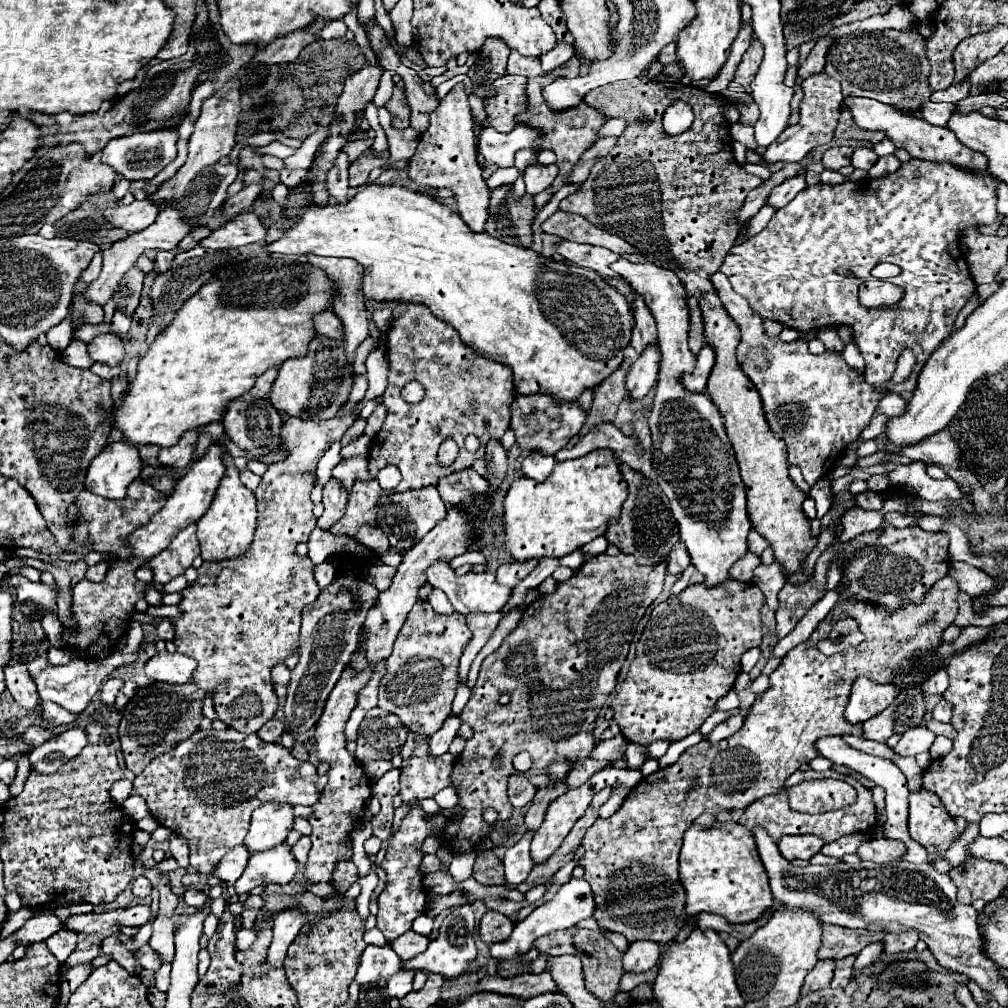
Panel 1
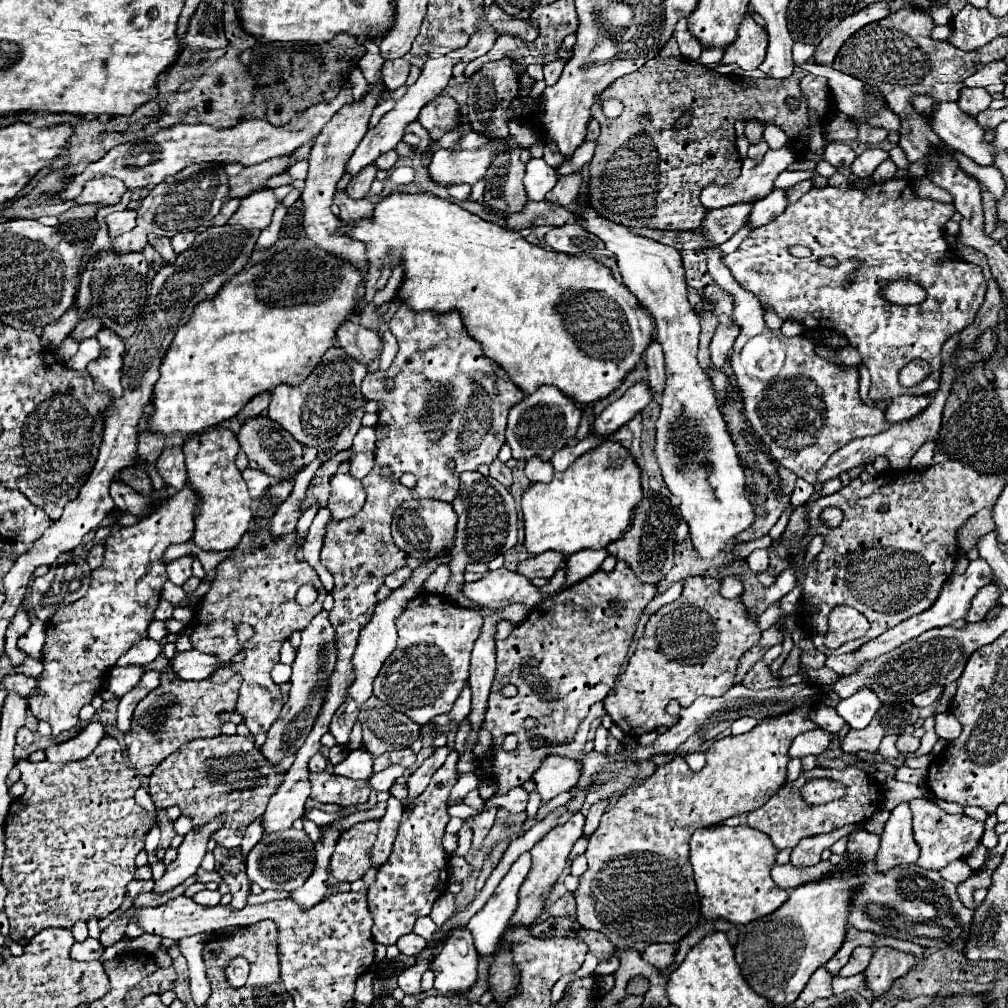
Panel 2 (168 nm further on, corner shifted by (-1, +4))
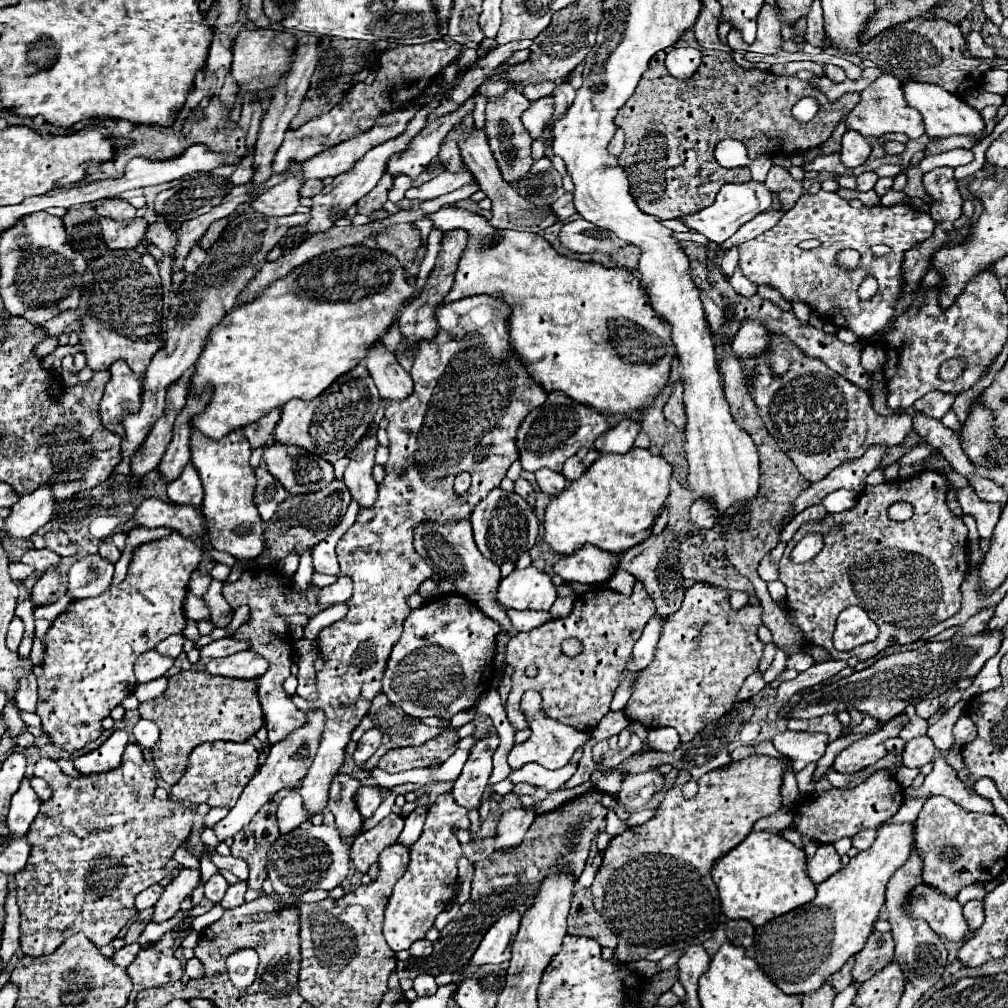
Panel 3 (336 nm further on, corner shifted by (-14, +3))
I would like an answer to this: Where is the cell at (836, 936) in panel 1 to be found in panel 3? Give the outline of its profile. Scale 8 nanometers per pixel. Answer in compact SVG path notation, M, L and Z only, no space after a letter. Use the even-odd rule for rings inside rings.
M850 958L850 960L842 966L842 970L838 970L836 974L832 974L832 976L828 978L828 982L834 986L836 992L842 992L846 986L852 984L852 974L850 974L852 968L854 968L854 958Z

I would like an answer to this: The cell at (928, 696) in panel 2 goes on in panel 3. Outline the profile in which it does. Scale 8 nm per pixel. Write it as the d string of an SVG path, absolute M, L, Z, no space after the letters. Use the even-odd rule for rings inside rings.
M924 700L924 702L920 702L920 704L916 706L916 714L918 714L920 718L928 720L938 708L940 708L940 700Z

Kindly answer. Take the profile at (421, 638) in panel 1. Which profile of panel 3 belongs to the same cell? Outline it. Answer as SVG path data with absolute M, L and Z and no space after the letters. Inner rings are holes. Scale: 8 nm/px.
M446 594L424 602L420 608L412 610L404 620L404 632L396 646L392 648L390 660L386 664L386 678L382 678L382 692L392 704L400 706L406 714L414 718L438 716L440 720L450 720L462 710L470 710L476 700L490 688L492 660L496 652L496 634L500 624L486 614L482 614L474 602L460 594Z

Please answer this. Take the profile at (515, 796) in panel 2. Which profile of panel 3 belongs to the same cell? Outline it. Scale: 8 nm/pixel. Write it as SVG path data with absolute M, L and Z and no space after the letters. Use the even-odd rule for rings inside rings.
M524 806L518 810L508 810L500 816L496 828L496 850L506 850L510 846L518 846L536 818L534 806Z

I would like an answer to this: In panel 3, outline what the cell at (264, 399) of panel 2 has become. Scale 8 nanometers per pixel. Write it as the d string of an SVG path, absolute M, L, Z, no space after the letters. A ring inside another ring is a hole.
M274 408L268 414L264 414L258 422L252 422L252 424L242 428L242 432L248 438L252 448L264 446L272 438L272 432L274 432L274 426L276 426L278 418L280 418L280 408Z

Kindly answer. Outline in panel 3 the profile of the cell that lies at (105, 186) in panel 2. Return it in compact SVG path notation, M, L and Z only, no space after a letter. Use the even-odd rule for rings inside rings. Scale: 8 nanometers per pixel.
M108 198L108 200L102 200L98 206L96 206L96 212L100 216L106 216L106 218L114 218L114 220L134 220L136 218L136 208L128 202L128 200L122 200L122 198Z

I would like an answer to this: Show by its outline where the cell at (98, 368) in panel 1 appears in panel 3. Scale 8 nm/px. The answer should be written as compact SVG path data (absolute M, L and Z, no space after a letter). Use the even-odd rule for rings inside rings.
M116 360L110 366L110 374L112 378L104 390L100 414L104 426L122 436L122 410L138 410L140 380L124 360Z

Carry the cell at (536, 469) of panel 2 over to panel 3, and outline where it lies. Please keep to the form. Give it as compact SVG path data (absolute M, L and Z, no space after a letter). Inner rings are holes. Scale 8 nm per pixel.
M542 468L536 472L536 482L540 486L540 490L544 490L546 494L554 496L558 494L562 488L568 486L568 480L560 474L560 472L554 472L550 468Z

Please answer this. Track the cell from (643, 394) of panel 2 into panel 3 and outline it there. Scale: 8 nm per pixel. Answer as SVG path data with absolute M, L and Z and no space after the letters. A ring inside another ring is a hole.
M626 418L622 422L618 422L616 426L608 428L604 434L600 434L594 442L594 448L600 452L624 454L632 448L638 432L640 432L640 422Z

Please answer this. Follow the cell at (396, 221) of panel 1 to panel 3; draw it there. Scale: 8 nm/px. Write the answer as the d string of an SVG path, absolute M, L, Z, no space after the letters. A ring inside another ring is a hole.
M446 206L446 208L440 208L438 212L434 214L428 214L426 216L428 220L432 220L434 228L440 230L440 232L450 232L450 230L466 230L468 232L468 246L458 262L458 270L456 270L456 278L454 278L454 286L452 290L446 294L444 298L444 304L452 304L460 298L466 298L466 296L476 296L476 294L490 294L494 298L500 298L504 300L508 306L510 306L510 322L508 322L508 328L510 328L510 348L516 356L520 356L522 364L526 366L530 378L534 382L538 382L546 392L554 392L554 390L560 390L564 394L568 394L572 400L580 402L580 404L586 404L594 410L598 410L600 414L628 414L630 410L640 410L644 406L650 404L650 400L664 388L666 380L668 380L668 372L670 372L670 362L676 354L676 348L670 340L670 330L672 326L660 318L650 302L648 302L648 296L642 292L640 288L640 282L638 278L628 272L626 268L606 268L598 262L580 262L580 260L572 260L568 256L562 256L558 254L550 242L546 242L542 236L538 234L530 234L530 232L516 232L516 230L496 230L490 226L490 222L480 216L480 214L474 214L474 212L468 212L468 210L462 210L462 208L456 208L456 206Z

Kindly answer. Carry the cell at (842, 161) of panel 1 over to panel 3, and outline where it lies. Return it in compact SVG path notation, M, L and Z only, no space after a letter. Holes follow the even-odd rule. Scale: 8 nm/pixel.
M848 130L844 136L842 136L842 150L840 150L840 156L842 156L842 164L848 166L848 168L856 168L856 166L862 166L868 156L870 156L872 148L870 144L866 142L866 138L858 132L852 132Z

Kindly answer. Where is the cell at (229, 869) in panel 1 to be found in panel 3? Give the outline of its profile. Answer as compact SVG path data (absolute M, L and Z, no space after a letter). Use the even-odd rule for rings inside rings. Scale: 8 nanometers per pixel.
M294 792L294 794L280 800L278 810L276 810L276 818L278 818L280 834L284 834L284 832L298 828L304 820L310 818L310 814L306 814L302 810L302 798L298 798L298 794Z

